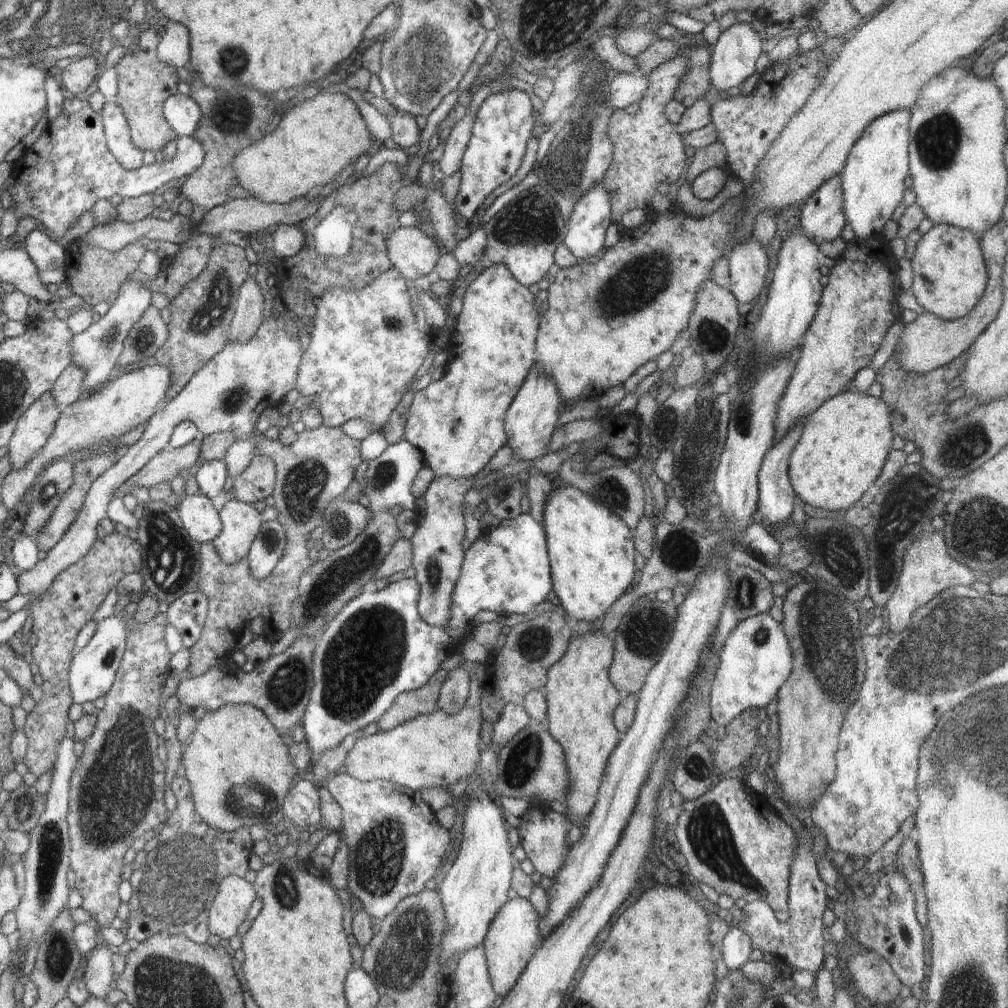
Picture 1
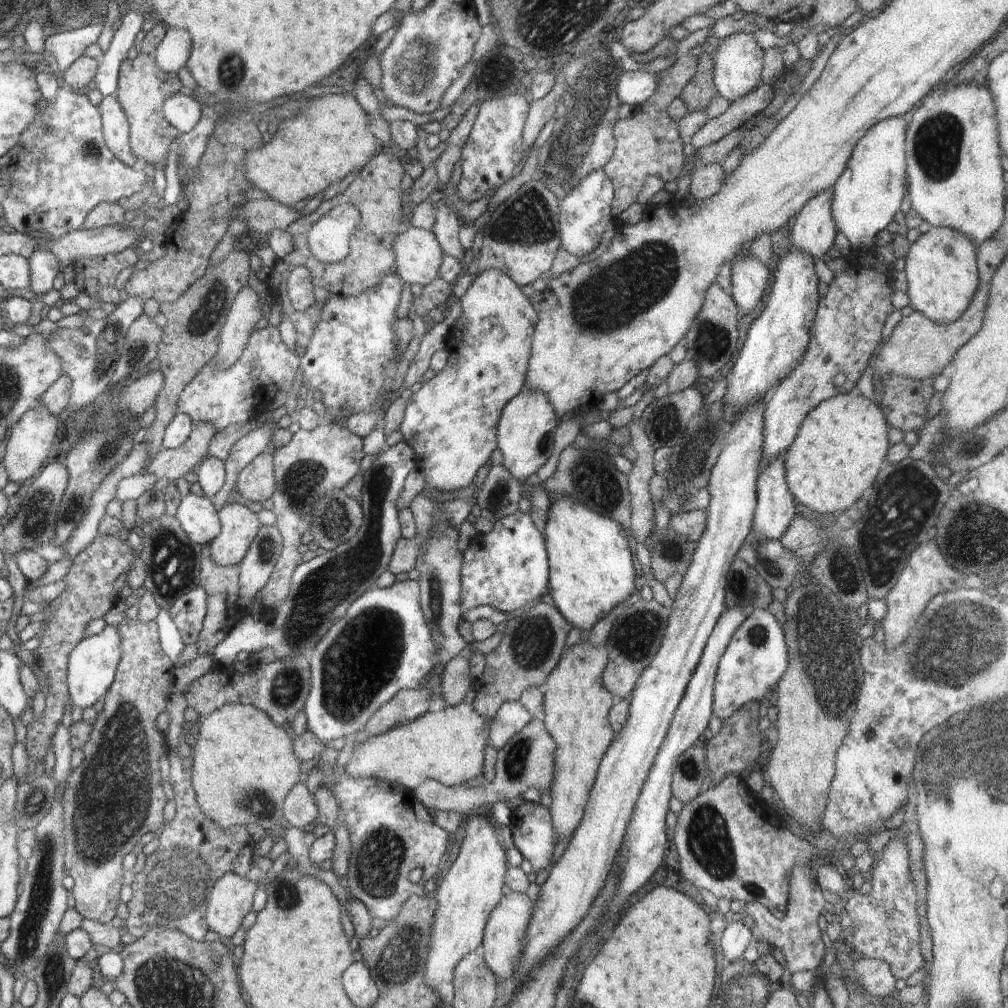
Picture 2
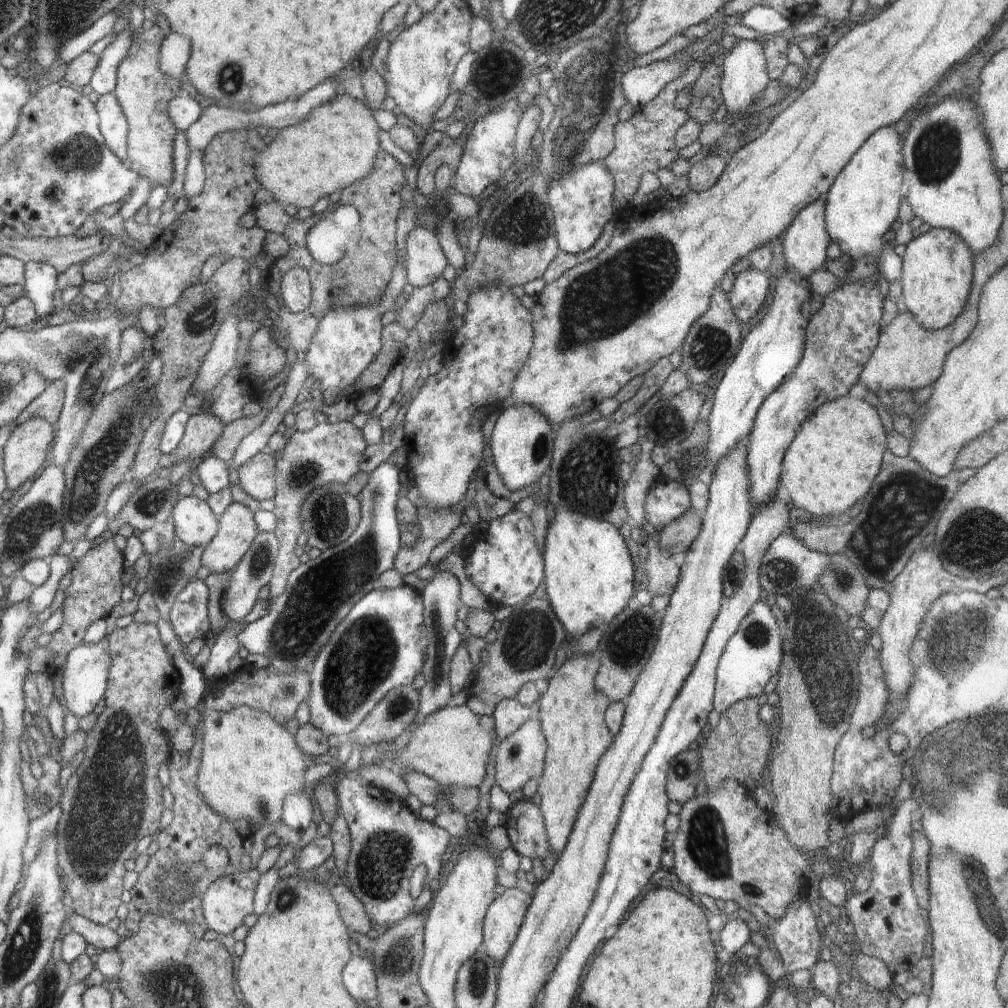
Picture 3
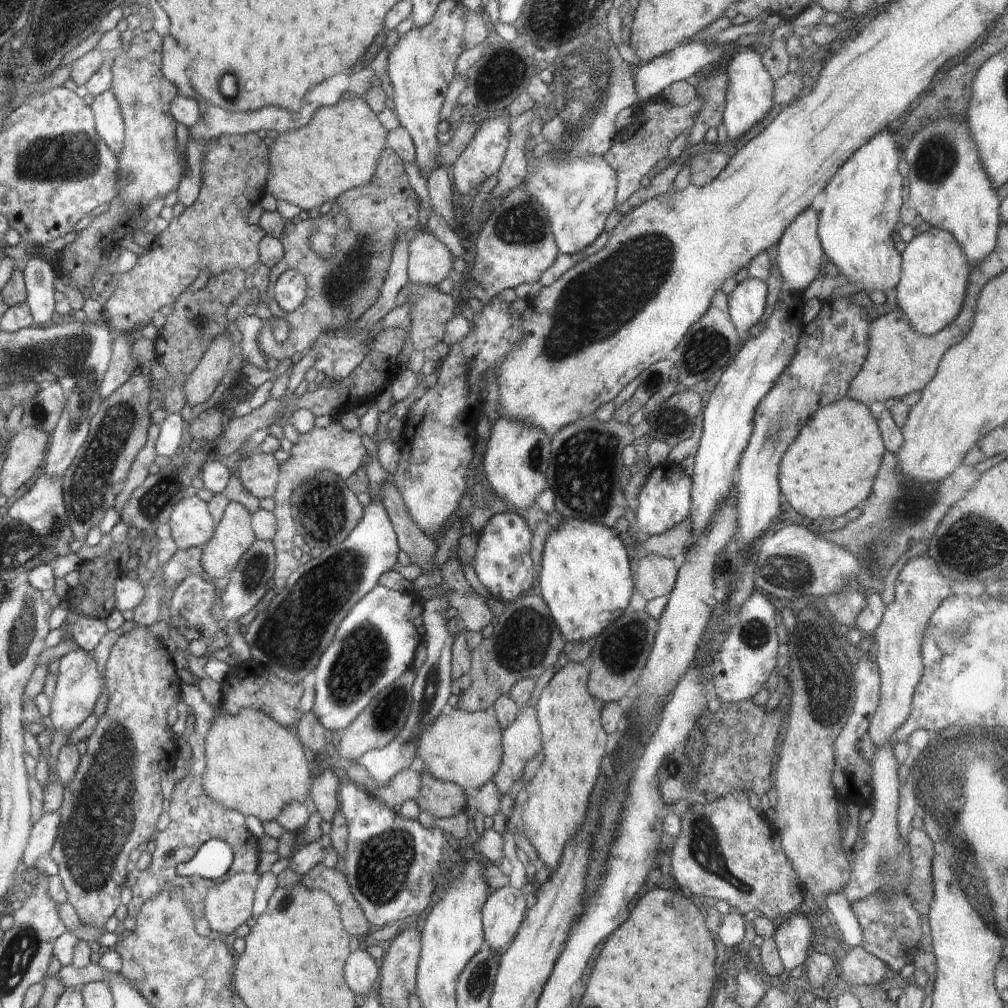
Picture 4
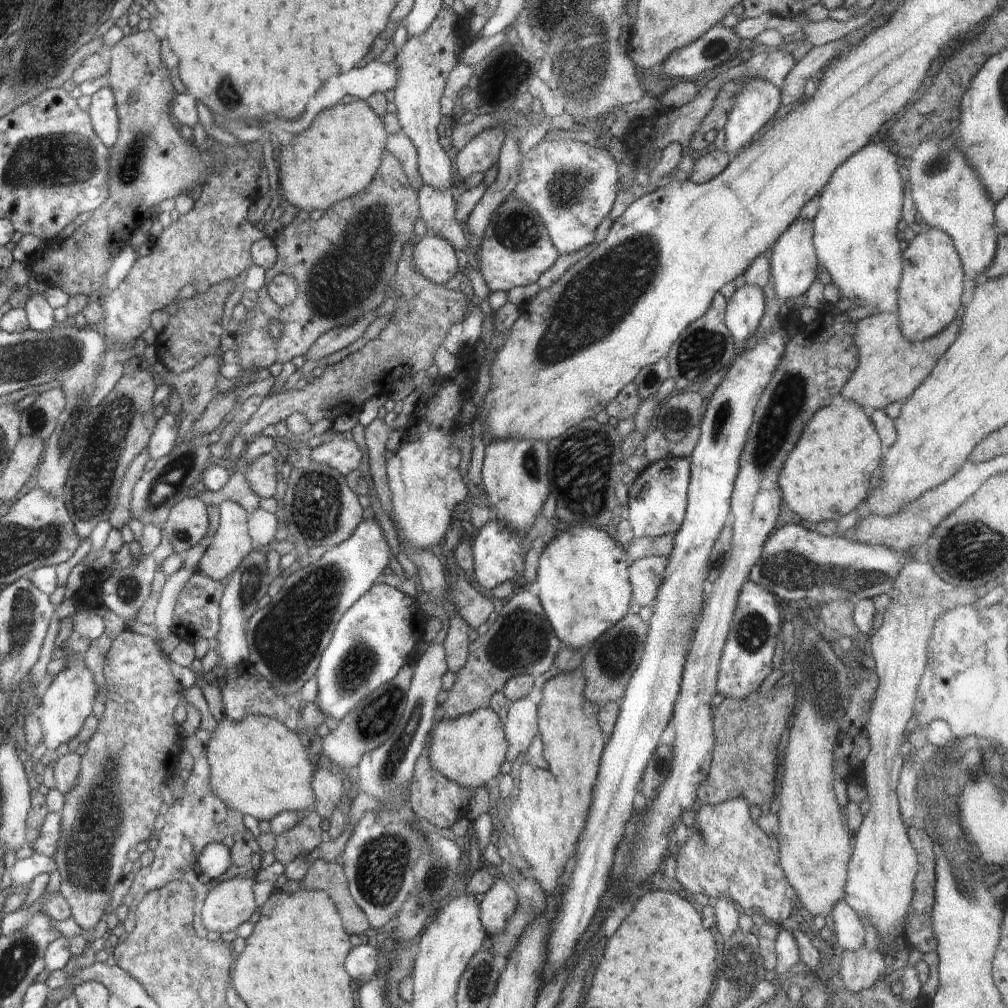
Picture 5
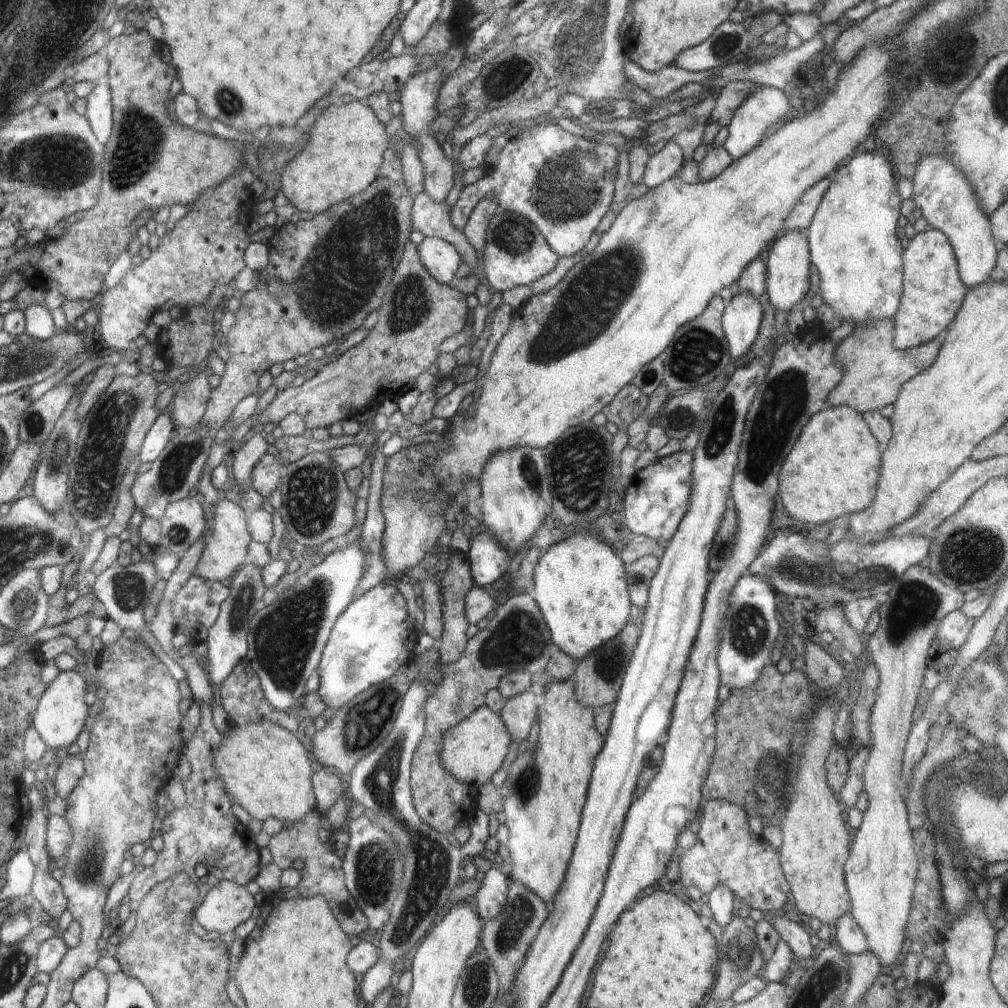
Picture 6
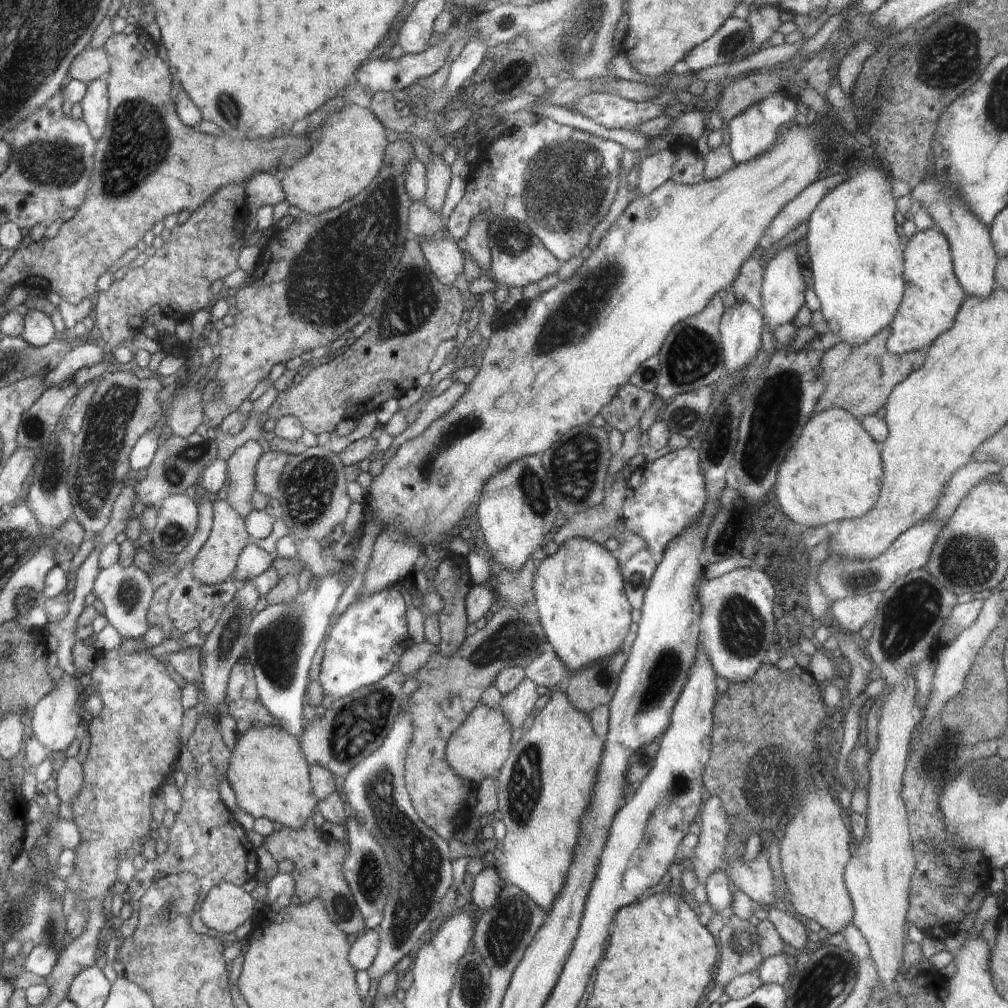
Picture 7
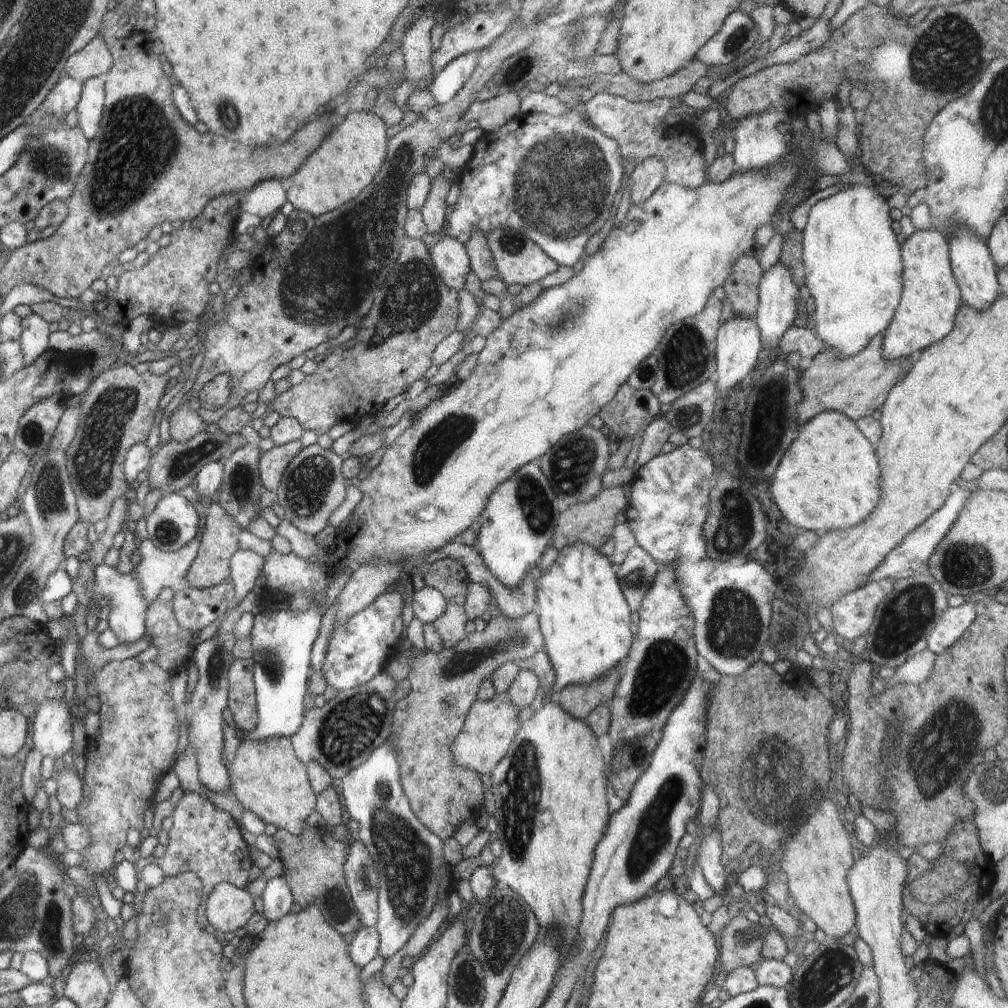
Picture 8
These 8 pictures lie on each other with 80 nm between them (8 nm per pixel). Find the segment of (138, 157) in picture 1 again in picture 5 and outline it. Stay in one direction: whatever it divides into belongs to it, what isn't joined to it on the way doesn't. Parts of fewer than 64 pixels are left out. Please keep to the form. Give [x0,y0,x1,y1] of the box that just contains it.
[87,86,119,150]

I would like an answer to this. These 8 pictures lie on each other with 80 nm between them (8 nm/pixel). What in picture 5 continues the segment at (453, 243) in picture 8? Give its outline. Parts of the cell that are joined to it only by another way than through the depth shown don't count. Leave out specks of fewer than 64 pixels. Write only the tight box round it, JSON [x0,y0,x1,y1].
[413,234,459,285]

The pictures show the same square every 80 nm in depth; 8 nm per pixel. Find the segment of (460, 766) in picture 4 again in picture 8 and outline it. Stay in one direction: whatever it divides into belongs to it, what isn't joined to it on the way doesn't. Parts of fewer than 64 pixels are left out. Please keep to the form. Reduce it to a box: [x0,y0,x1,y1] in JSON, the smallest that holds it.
[452,694,520,775]

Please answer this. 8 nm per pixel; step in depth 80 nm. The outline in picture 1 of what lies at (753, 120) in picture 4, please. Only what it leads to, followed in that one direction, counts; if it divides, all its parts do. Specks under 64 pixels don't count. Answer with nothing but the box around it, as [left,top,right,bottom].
[709,22,765,96]

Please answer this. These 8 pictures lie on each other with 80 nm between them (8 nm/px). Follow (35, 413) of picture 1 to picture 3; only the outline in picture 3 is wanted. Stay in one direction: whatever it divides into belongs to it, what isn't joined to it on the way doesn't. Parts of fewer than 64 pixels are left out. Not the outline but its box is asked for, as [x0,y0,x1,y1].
[3,417,54,489]

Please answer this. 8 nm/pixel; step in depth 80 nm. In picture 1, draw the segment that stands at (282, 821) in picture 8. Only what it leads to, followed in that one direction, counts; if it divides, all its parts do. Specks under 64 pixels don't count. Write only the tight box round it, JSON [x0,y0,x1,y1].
[181,703,294,832]

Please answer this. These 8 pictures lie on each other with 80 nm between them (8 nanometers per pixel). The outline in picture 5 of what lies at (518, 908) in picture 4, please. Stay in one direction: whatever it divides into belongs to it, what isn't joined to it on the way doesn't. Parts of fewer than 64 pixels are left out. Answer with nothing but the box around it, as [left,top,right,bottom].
[479,877,517,939]

